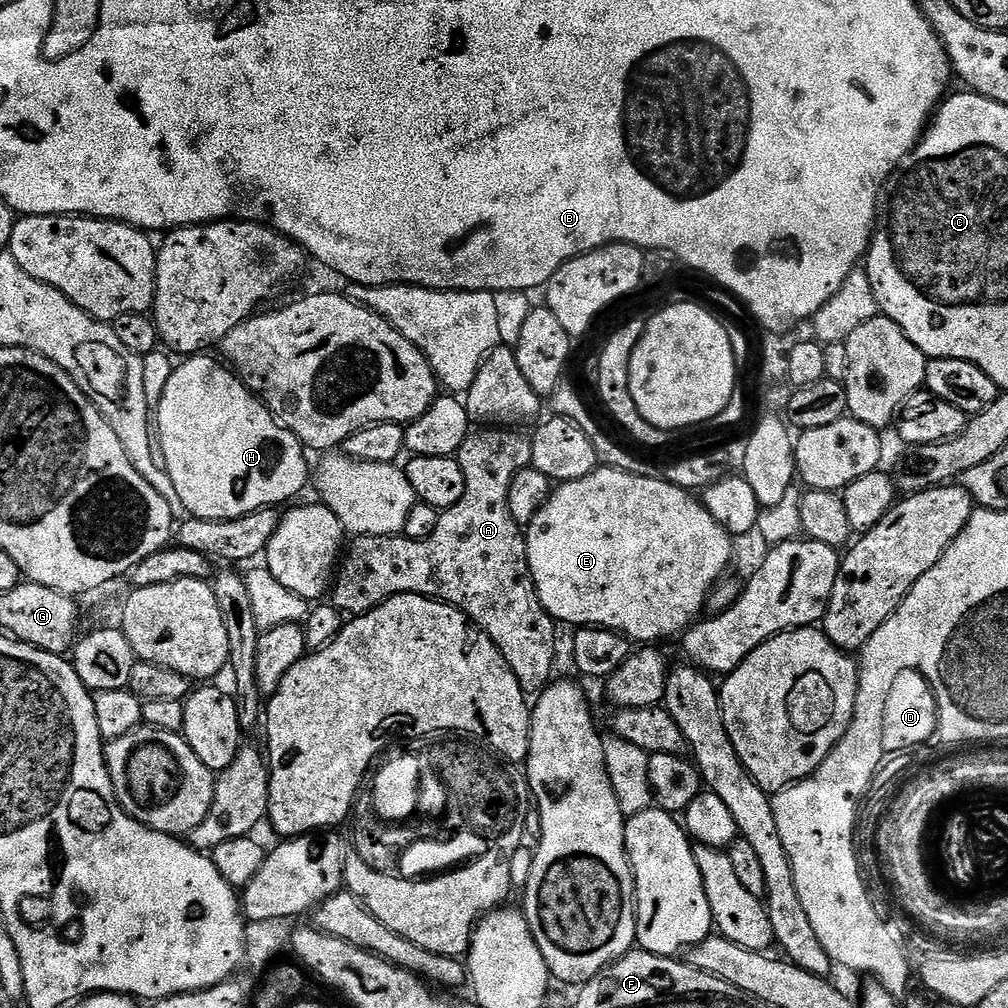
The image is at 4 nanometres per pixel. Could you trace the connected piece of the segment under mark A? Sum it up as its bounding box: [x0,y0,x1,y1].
[330,426,558,694]

